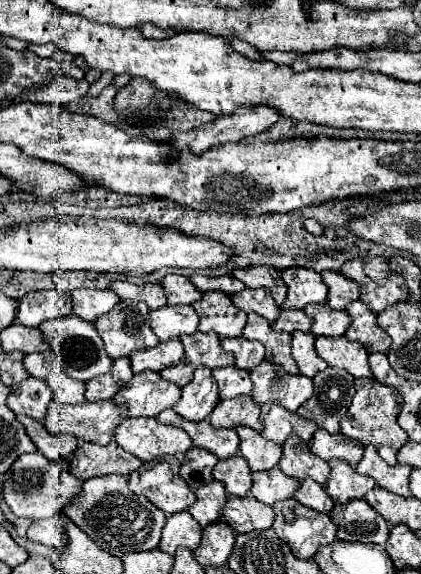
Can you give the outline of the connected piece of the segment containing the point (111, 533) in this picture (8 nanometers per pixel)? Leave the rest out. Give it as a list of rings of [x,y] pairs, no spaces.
[[[121,474],[89,478],[83,484],[81,494],[65,510],[65,514],[105,552],[123,556],[131,550],[153,550],[161,540],[161,528],[165,524],[163,510],[155,508],[145,496],[131,494],[127,478]]]

